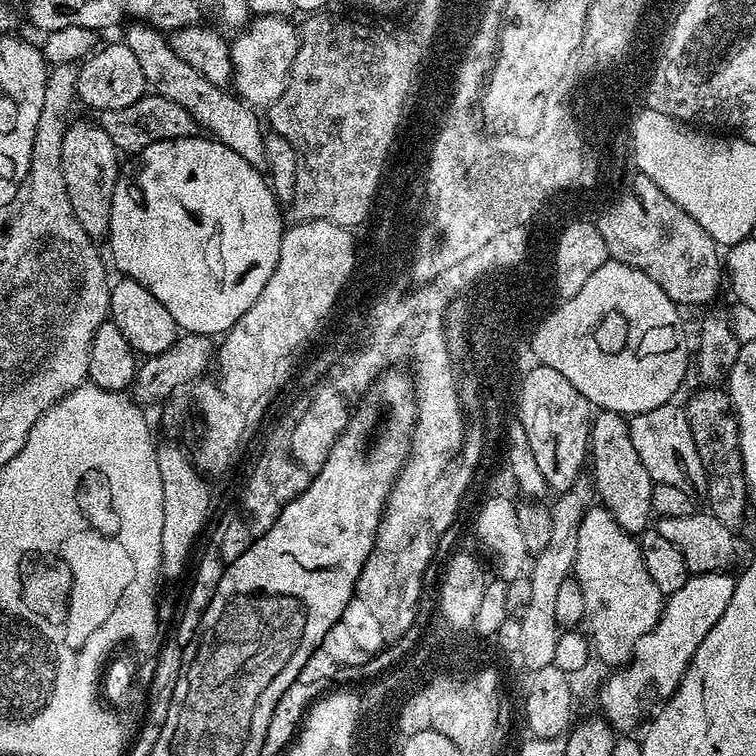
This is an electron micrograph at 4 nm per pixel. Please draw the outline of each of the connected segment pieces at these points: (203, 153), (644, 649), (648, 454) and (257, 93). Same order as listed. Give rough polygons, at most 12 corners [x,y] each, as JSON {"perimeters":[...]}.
{"perimeters":[[[204,134],[114,186],[119,275],[177,329],[258,302],[286,227],[261,169]],[[689,575],[632,659],[609,671],[613,729],[674,694],[714,630],[736,576]],[[669,402],[631,417],[653,482],[707,497],[688,414]],[[256,16],[231,37],[235,93],[256,110],[286,90],[300,33]]]}

